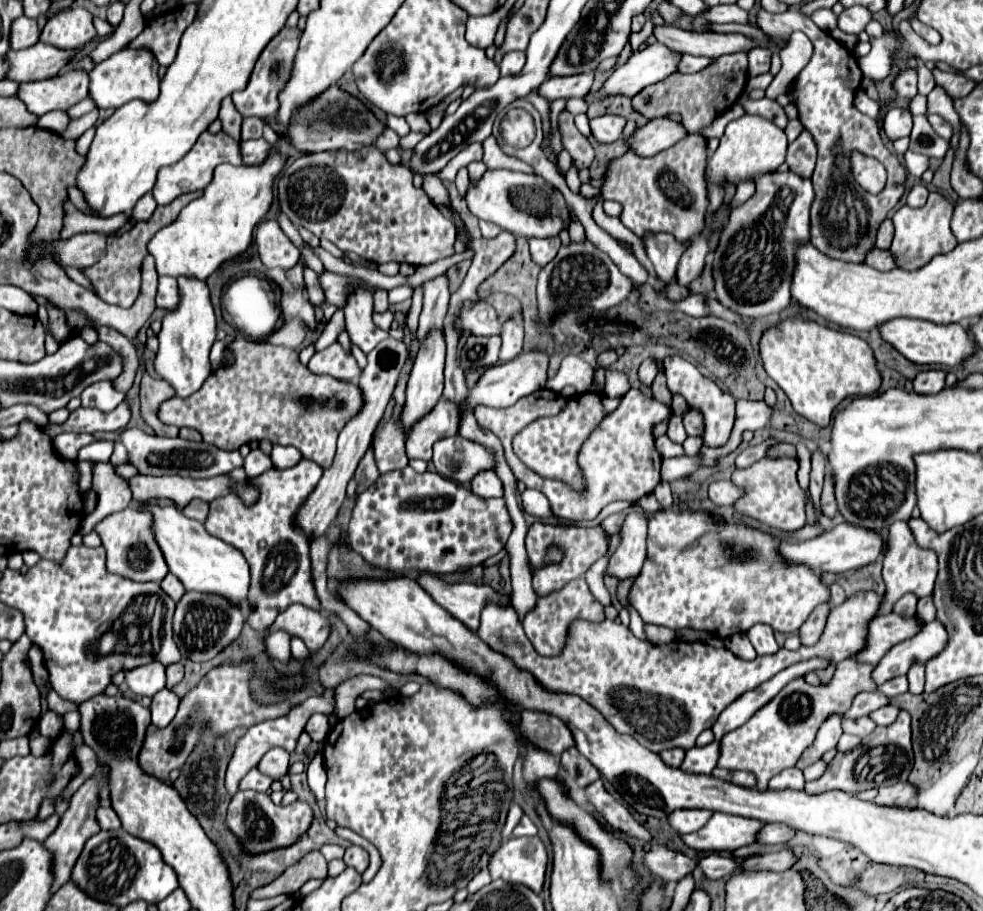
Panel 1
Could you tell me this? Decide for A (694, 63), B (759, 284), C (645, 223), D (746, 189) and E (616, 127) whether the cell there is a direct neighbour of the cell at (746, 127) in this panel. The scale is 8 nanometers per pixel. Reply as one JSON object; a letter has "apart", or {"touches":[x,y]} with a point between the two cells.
{"A":"apart","B":{"touches":[764,173]},"C":{"touches":[705,172]},"D":{"touches":[744,179]},"E":"apart"}

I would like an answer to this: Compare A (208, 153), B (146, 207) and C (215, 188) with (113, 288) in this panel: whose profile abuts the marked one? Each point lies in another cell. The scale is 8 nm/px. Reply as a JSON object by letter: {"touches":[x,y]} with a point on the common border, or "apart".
{"A":{"touches":[178,196]},"B":{"touches":[146,219]},"C":{"touches":[170,222]}}

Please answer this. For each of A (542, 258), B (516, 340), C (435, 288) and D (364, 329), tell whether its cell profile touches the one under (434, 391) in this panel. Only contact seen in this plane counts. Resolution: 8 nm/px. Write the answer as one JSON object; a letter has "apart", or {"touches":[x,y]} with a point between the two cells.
{"A":"apart","B":"apart","C":{"touches":[428,330]},"D":"apart"}

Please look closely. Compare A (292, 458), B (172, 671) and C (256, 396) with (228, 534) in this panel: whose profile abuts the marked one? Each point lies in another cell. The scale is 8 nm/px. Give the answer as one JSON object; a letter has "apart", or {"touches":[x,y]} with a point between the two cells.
{"A":{"touches":[289,467]},"B":"apart","C":{"touches":[313,462]}}

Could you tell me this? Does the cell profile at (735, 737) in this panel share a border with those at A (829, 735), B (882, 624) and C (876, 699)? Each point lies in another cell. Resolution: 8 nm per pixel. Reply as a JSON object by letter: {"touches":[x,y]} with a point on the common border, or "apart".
{"A":{"touches":[816,734]},"B":{"touches":[864,662]},"C":{"touches":[854,698]}}

